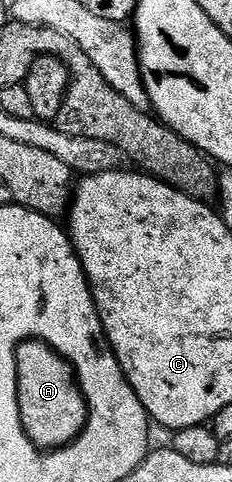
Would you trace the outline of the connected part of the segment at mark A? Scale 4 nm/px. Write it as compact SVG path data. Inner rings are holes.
M28 340L17 349L16 392L24 432L40 450L67 447L84 431L88 405L76 382L75 371L48 344Z

